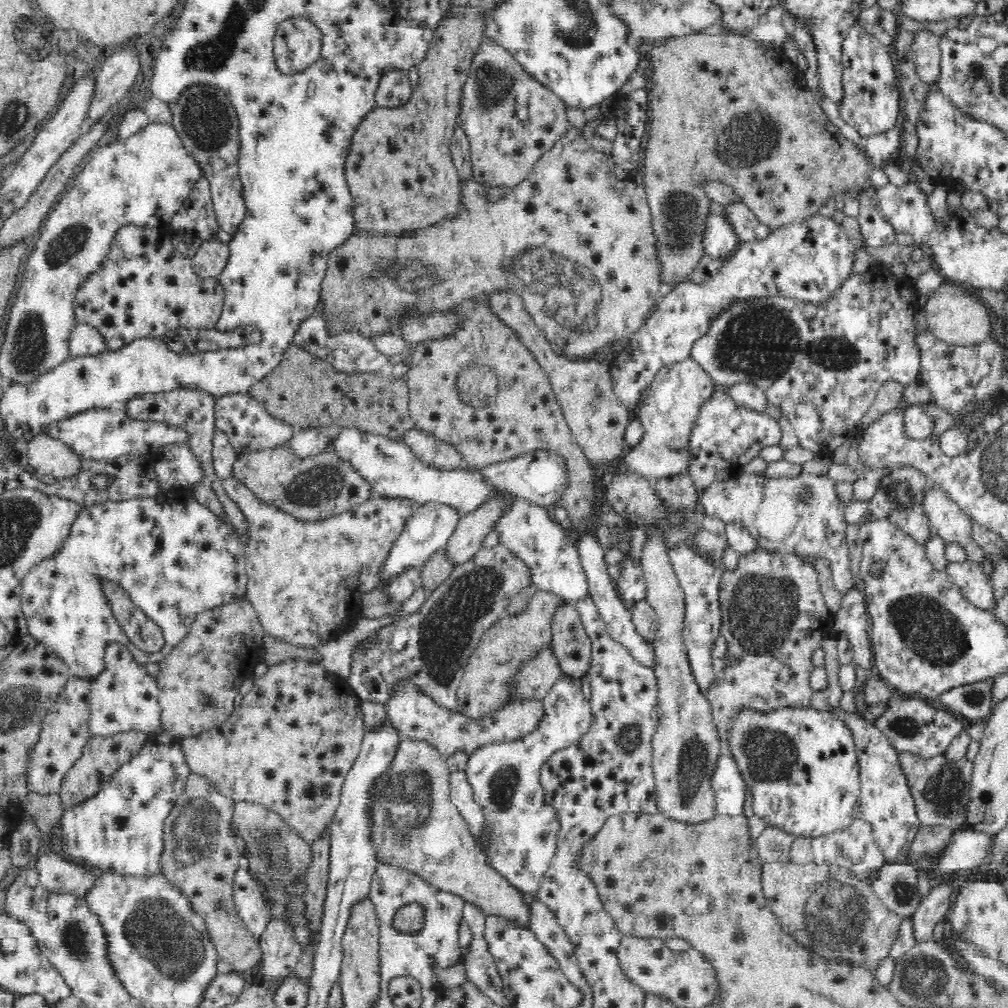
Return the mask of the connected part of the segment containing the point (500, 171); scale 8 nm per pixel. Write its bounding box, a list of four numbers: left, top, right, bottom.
[459,41,572,192]

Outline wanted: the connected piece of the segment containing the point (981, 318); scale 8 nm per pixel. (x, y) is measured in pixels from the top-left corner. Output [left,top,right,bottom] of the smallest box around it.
[921,281,991,345]

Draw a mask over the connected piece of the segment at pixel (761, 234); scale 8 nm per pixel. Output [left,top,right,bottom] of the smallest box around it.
[724,200,770,243]

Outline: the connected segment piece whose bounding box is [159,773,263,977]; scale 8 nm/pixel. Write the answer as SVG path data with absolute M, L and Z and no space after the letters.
M191 773L183 794L176 800L175 806L163 822L163 849L159 858L159 868L165 880L186 895L194 911L203 917L209 940L218 952L218 960L232 964L234 972L248 977L251 970L258 968L263 953L253 932L248 929L248 925L237 912L233 900L236 874L240 872L240 868L246 866L246 860L241 856L245 842L237 834L232 833L233 805L234 801L222 795L208 778Z

